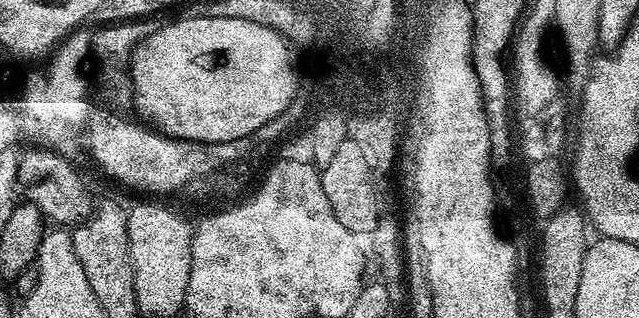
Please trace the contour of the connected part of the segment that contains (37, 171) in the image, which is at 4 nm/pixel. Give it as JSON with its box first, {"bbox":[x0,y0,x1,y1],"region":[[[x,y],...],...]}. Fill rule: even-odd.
{"bbox":[18,148,93,228],"region":[[[40,148],[40,150],[22,151],[19,160],[18,185],[25,193],[26,201],[32,202],[43,213],[44,219],[53,221],[63,228],[74,228],[80,222],[87,221],[93,214],[91,206],[91,194],[87,186],[75,175],[75,170],[70,166],[68,159],[52,150]]]}

